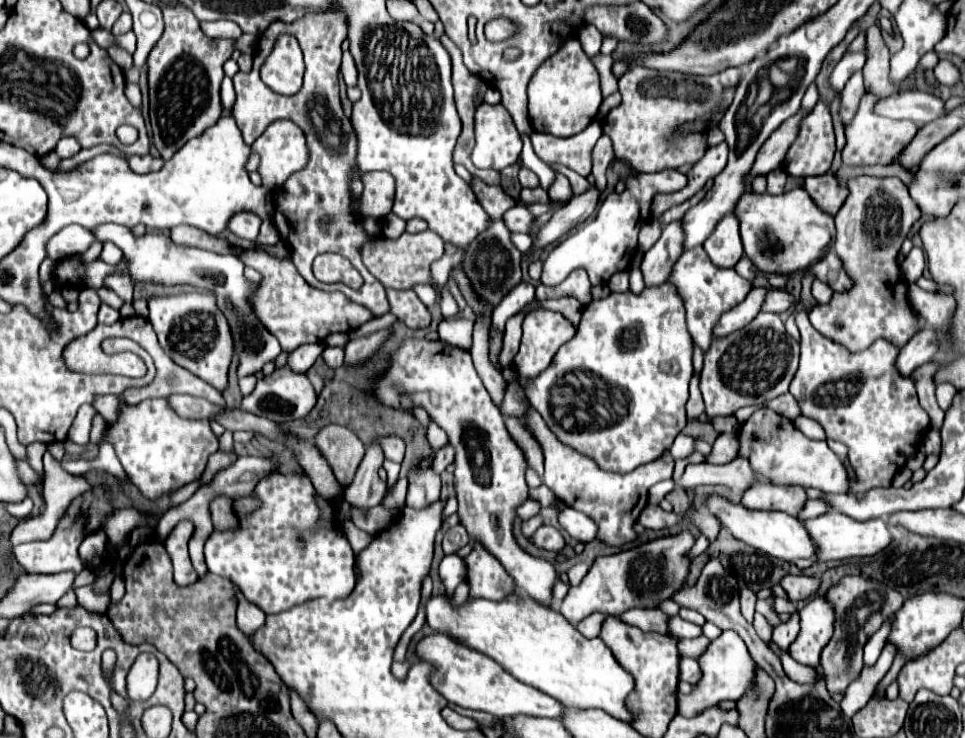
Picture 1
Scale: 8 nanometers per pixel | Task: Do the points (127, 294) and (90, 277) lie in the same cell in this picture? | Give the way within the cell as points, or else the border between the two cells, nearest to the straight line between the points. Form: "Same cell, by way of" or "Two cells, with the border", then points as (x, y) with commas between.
Two cells, with the border (104, 287), (104, 281), (109, 276), (113, 274), (121, 274), (125, 271), (127, 267), (126, 259)

